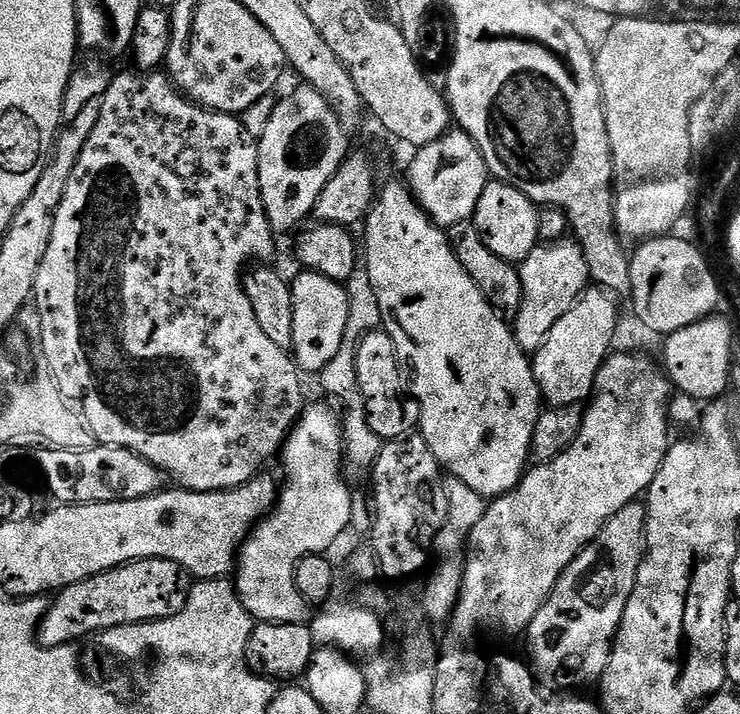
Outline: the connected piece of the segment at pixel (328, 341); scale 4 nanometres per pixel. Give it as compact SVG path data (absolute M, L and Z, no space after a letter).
M301 271L301 276L291 281L294 302L294 338L290 349L297 368L305 373L318 374L338 354L346 334L346 318L350 318L348 289L341 281L331 280L321 272Z

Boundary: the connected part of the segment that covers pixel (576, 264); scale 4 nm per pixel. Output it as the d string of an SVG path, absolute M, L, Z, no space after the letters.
M565 238L563 240L553 240L551 242L541 242L536 245L536 249L520 261L518 265L520 277L522 278L522 306L518 314L514 317L514 331L516 341L523 352L535 354L546 342L546 334L554 330L554 322L574 306L574 302L589 287L590 277L588 274L588 260L584 256L584 248L575 239Z

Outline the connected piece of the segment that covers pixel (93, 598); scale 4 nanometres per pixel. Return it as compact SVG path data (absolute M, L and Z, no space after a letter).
M162 558L132 560L121 568L111 568L82 582L74 582L51 597L38 625L40 645L44 648L75 645L83 636L106 634L118 626L164 620L183 610L193 583L193 577L181 564Z

